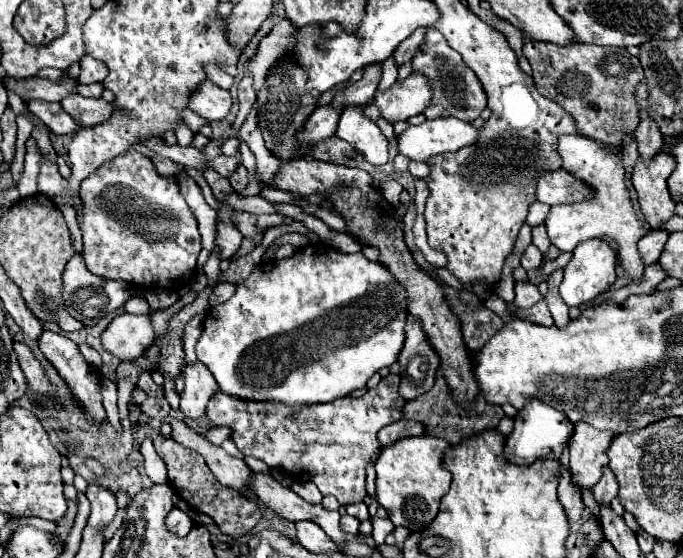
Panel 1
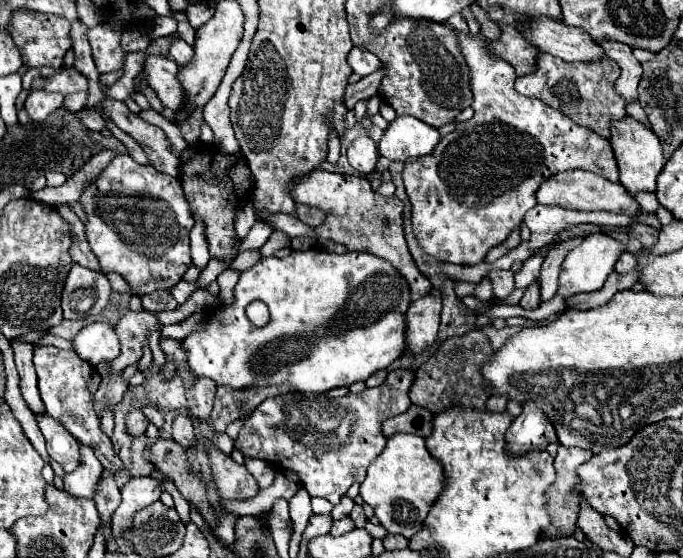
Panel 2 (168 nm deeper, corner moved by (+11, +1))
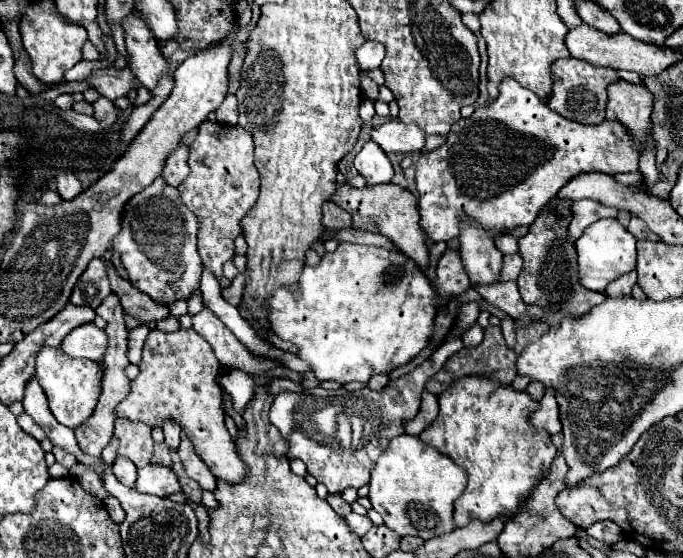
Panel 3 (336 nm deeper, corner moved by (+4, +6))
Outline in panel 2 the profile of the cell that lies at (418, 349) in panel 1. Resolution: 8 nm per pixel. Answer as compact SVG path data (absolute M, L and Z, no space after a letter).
M431 287L431 293L413 301L407 311L407 351L423 353L437 339L441 315L441 289Z

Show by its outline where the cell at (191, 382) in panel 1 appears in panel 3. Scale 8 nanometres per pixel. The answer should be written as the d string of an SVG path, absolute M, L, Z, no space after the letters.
M182 434L182 442L180 442L180 448L178 448L178 454L180 454L182 464L186 468L186 474L190 478L194 478L204 490L216 490L216 476L208 470L204 460L196 454L194 444L188 438L188 434Z

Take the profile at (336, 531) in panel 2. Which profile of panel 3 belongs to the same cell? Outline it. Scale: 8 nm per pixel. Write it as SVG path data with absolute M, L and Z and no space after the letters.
M354 512L346 518L346 524L348 524L348 528L350 528L352 532L356 532L358 536L364 536L364 534L372 528L372 520L370 520L368 516L360 516L360 514L354 514Z

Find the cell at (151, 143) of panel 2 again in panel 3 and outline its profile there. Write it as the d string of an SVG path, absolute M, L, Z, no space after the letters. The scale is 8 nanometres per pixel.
M180 142L180 144L170 152L170 156L168 156L166 164L164 164L162 176L164 176L164 180L166 180L168 184L178 186L180 182L186 180L186 176L188 176L188 172L190 172L186 160L188 160L188 146Z

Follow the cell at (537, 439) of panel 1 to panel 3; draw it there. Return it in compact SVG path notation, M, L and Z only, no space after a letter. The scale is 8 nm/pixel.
M548 388L540 400L540 408L536 412L530 414L528 422L536 428L536 430L546 430L548 434L558 434L562 432L560 420L558 420L558 404L554 398L554 390Z

